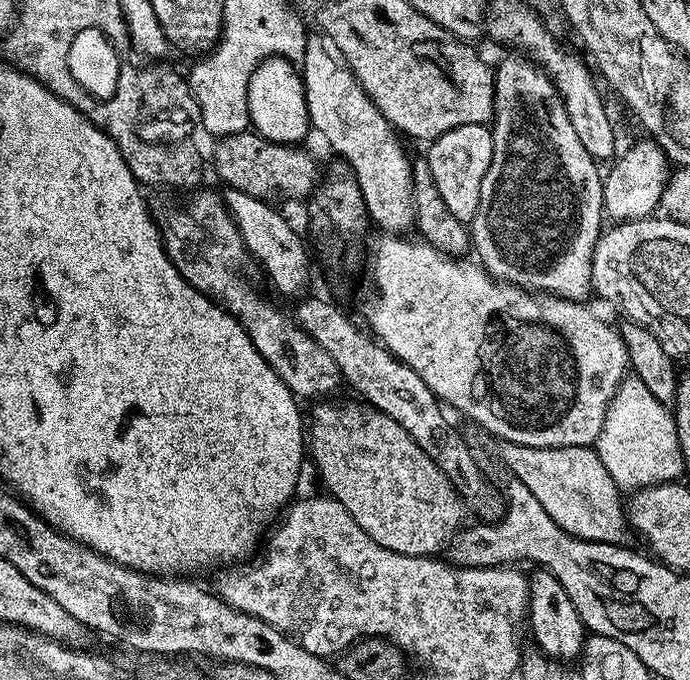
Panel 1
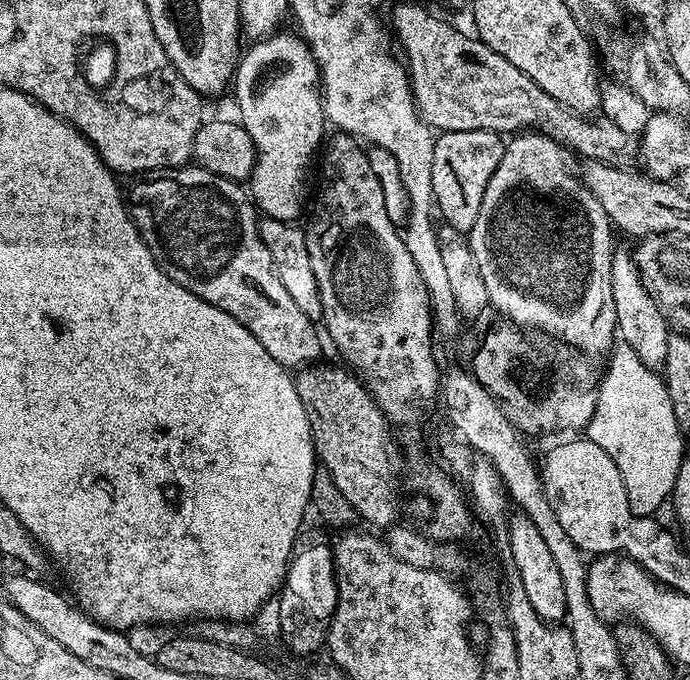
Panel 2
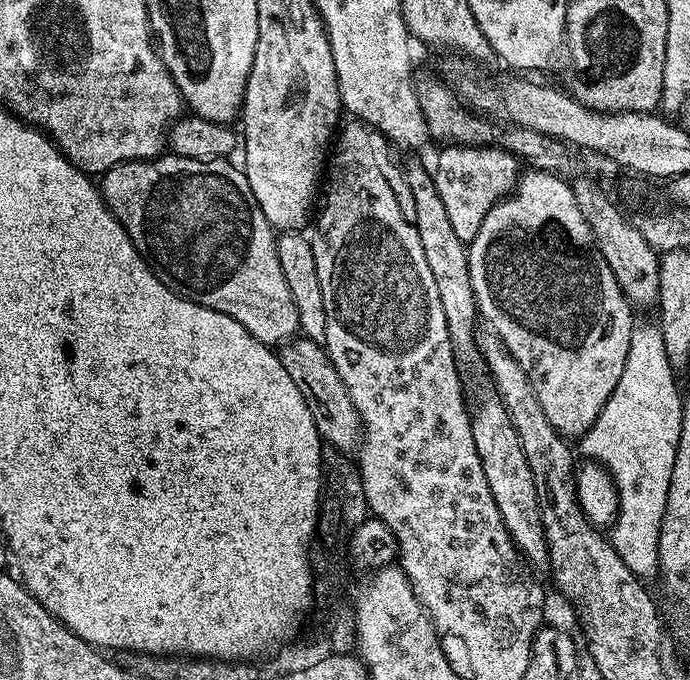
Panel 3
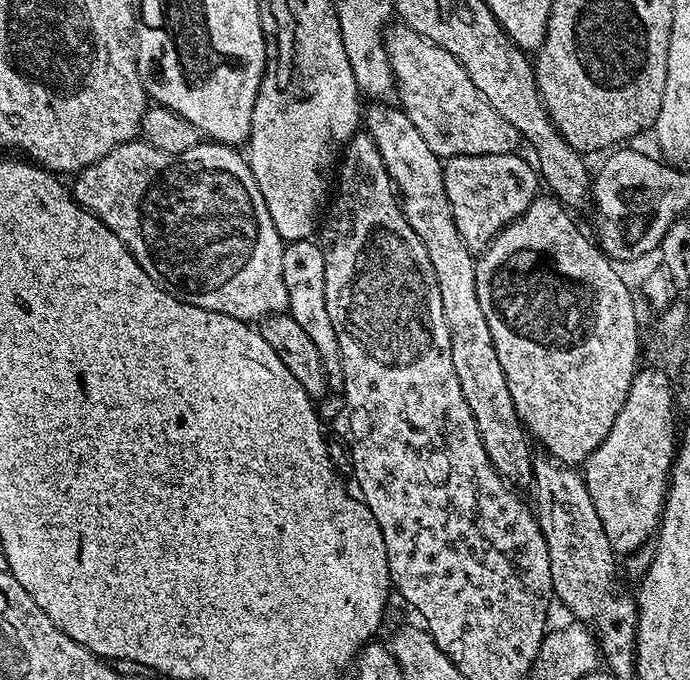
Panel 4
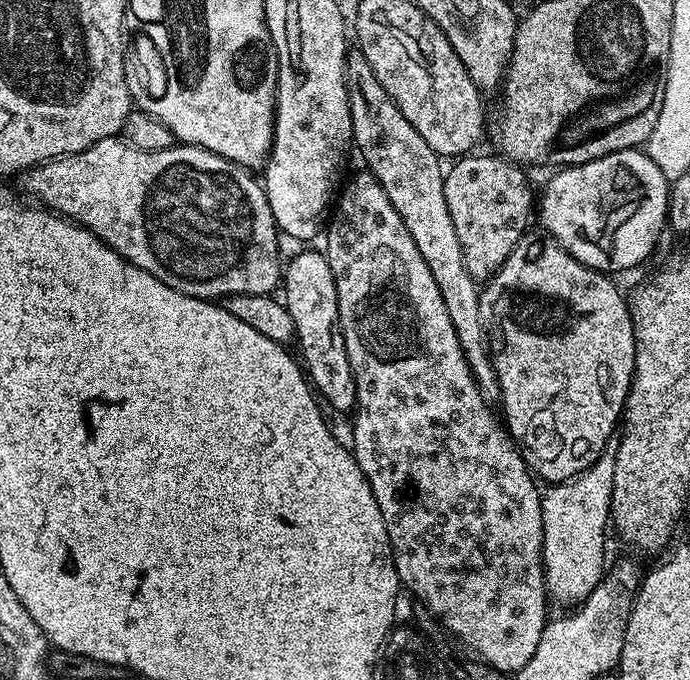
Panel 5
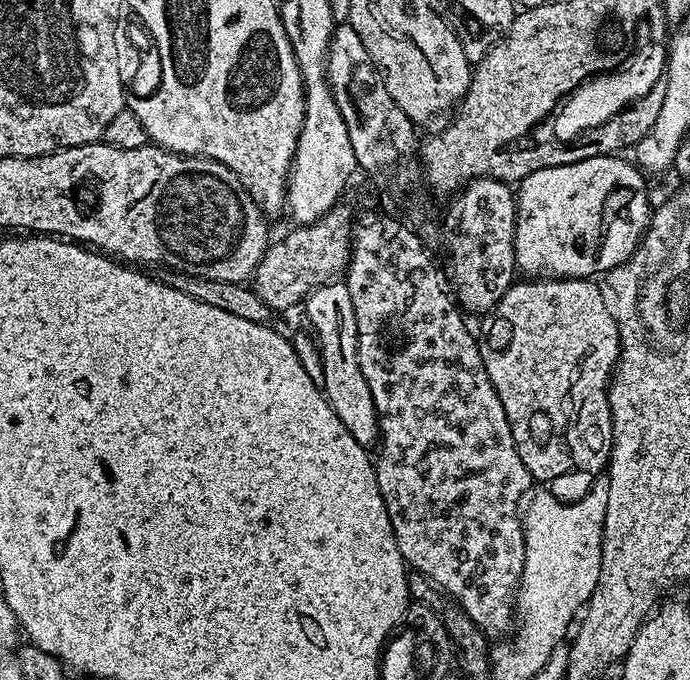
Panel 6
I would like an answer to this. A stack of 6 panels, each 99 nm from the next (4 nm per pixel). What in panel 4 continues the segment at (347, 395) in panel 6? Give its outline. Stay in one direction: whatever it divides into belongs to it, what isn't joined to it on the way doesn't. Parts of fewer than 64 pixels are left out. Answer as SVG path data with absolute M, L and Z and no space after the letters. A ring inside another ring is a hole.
M315 239L294 240L285 243L282 254L282 282L286 282L288 295L287 311L306 330L310 342L318 348L324 373L328 376L328 387L332 390L343 389L342 366L338 350L338 334L334 334L334 326L330 322L330 314L326 314L326 270L324 255Z

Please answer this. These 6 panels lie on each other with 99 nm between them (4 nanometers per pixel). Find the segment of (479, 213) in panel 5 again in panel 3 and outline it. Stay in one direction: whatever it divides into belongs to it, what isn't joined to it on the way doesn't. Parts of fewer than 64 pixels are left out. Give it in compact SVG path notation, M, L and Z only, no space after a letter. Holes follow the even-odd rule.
M453 144L441 149L434 167L438 198L442 198L442 206L446 206L454 234L458 234L460 240L471 242L478 234L486 214L490 214L492 207L509 195L510 189L520 179L522 164L505 148L495 146L472 148L468 144Z

